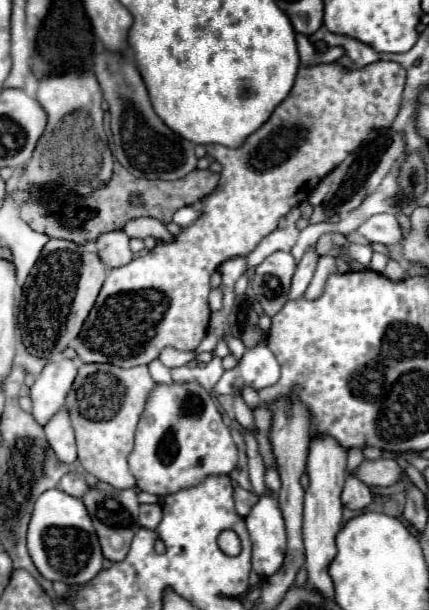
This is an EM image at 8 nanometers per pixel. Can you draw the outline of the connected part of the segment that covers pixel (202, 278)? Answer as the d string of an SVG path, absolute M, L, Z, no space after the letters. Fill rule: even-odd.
M323 62L323 64L313 64L313 66L301 66L299 72L297 72L297 80L295 80L295 86L291 88L289 96L275 108L275 112L271 114L271 118L257 130L253 132L243 146L239 148L227 148L227 146L219 146L219 144L207 144L207 154L213 156L221 166L221 180L215 188L215 192L211 196L207 196L203 202L201 202L201 208L203 208L203 216L189 228L185 228L177 238L175 242L159 242L151 252L131 260L127 266L119 266L119 268L111 268L109 274L107 274L107 280L99 292L99 298L93 306L93 310L89 312L87 320L83 322L83 330L79 334L79 346L75 348L77 356L85 362L85 364L93 364L93 362L107 362L107 364L113 364L113 366L119 366L119 368L133 368L133 366L139 366L139 364L149 364L151 360L155 360L159 356L159 352L167 346L171 348L177 348L177 350L193 350L199 346L199 342L205 338L207 334L207 326L209 326L209 316L211 316L211 310L209 310L209 304L207 304L207 296L209 296L209 276L217 270L219 264L223 264L225 260L229 258L235 258L235 256L247 256L255 250L255 246L267 236L271 234L273 230L277 230L277 224L279 224L279 218L287 216L291 208L299 206L303 200L307 200L307 196L315 190L315 186L335 168L339 166L339 162L343 162L347 158L347 154L355 152L361 142L367 138L367 134L375 128L389 128L395 120L395 114L399 112L399 106L401 106L401 96L403 96L403 86L405 86L405 68L397 62L373 62L369 66L363 66L359 70L347 70L343 68L339 62Z

